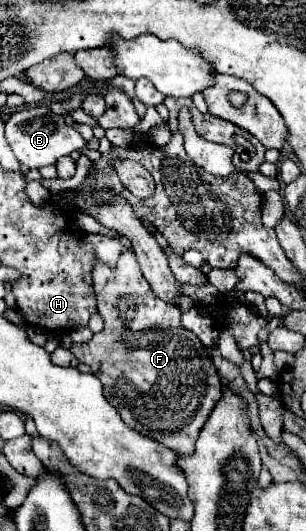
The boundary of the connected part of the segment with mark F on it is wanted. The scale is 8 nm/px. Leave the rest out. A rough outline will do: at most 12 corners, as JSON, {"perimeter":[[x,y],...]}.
{"perimeter":[[129,249],[73,355],[131,429],[191,455],[221,399],[179,307]]}

